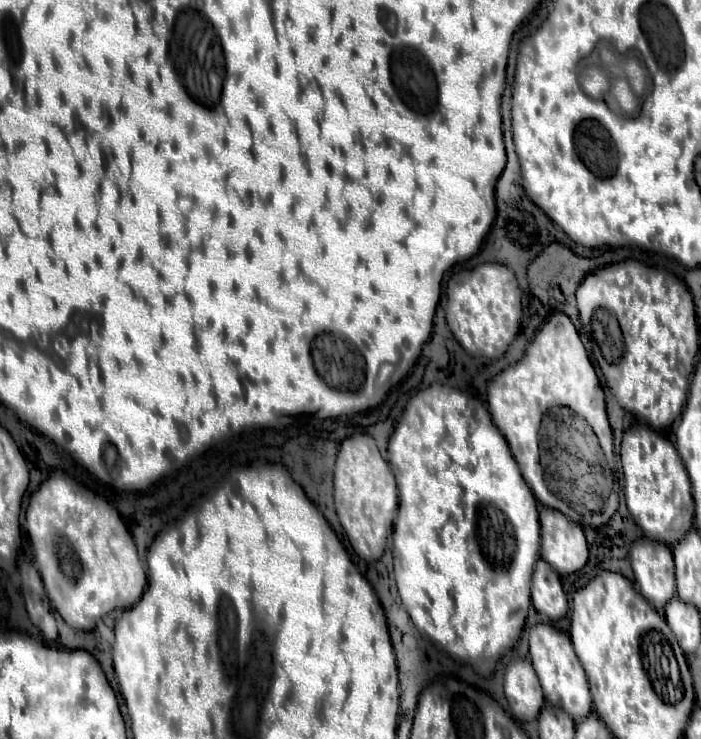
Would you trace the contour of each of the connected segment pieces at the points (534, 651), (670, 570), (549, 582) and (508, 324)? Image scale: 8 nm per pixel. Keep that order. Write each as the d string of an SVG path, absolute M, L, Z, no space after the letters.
M537 623L529 629L529 657L541 681L545 699L553 705L567 711L575 723L579 723L585 715L593 711L591 707L591 691L587 683L587 675L575 655L571 637L565 631L555 629L549 623Z
M641 537L631 545L629 561L637 589L655 609L661 611L675 595L675 565L671 559L671 547L651 543L651 539Z
M537 559L531 575L531 601L533 607L549 619L561 619L567 615L567 595L561 585L561 577L547 567L545 559Z
M485 263L454 275L447 285L447 325L469 355L501 357L521 325L521 289L513 271L501 263Z

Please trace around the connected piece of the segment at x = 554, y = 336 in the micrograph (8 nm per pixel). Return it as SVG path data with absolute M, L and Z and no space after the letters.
M561 311L551 313L547 317L547 321L535 331L533 339L525 347L523 357L517 363L505 367L501 373L497 373L487 383L487 403L489 403L489 411L491 411L491 417L497 425L497 429L505 435L505 439L511 447L511 453L521 467L523 479L527 481L533 495L543 505L549 505L559 511L563 507L563 513L573 515L573 509L571 507L567 509L567 503L549 491L545 483L543 468L539 463L537 431L539 431L539 421L541 421L545 409L549 409L553 405L567 405L573 411L577 411L581 417L585 417L589 421L589 425L593 427L593 431L597 433L607 461L611 465L615 465L613 431L611 431L609 419L607 419L603 387L599 383L593 363L587 357L587 351L579 339L575 325Z

